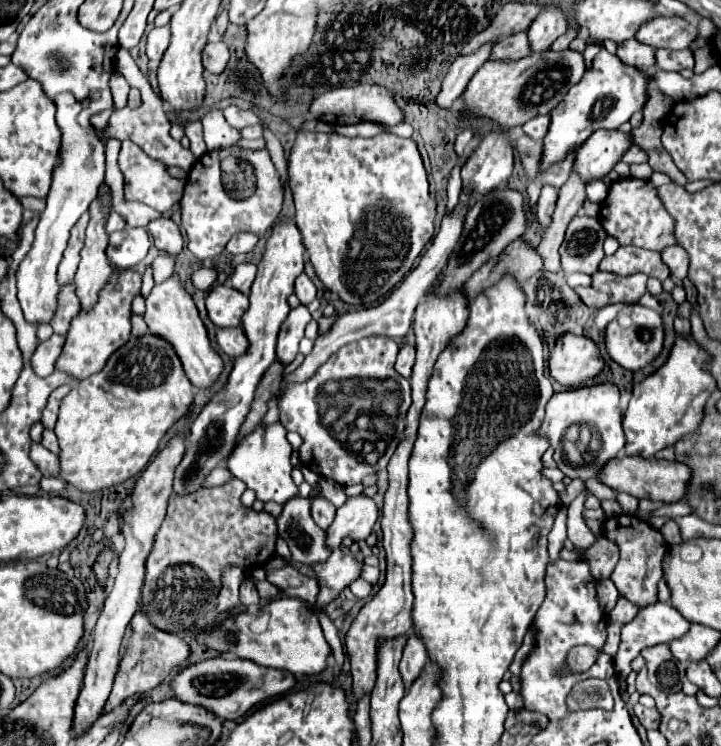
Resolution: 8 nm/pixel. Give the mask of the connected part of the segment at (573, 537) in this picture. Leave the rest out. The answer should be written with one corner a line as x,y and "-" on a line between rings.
582,491
580,497
576,497
568,507
568,539
574,543
576,549
586,549
596,539
582,519
582,503
586,501
586,495
588,493

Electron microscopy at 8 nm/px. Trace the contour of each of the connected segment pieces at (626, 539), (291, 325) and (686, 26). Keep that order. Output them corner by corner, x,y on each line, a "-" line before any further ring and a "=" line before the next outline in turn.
618,515
604,521
604,537
612,539
612,543
616,543
620,549
620,561
610,577
618,593
640,607
654,603
658,593
658,583
662,579
660,563
668,549
664,535
654,527
650,527
644,519
638,519
634,515
=
300,305
292,309
288,319
282,323
276,343
276,361
280,361
284,367
288,367
298,355
298,343
304,337
304,327
310,319
310,311
304,305
=
654,17
640,27
636,37
656,49
690,49
698,39
698,27
682,17

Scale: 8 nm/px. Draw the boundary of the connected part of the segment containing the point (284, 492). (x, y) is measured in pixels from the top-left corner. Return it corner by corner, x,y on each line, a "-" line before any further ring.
276,423
270,425
266,429
256,427
254,433
250,433
244,441
240,441
236,445
236,449
232,451
230,459
228,459
228,471
240,479
242,483
246,483
248,489
252,489
256,493
256,499
260,499
262,503
274,501
284,505
286,501
298,497
298,485
292,481
290,471
292,471
292,463
290,463
290,455
292,455
292,447
286,439
286,429

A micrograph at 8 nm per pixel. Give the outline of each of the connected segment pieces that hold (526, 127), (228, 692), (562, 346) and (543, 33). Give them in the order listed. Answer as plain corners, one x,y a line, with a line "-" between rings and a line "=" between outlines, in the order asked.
538,115
538,117
530,119
530,123
524,123
522,131
526,135
530,135
532,139
544,139
548,127
550,127
550,117
548,115
=
216,657
186,665
176,673
170,683
174,699
190,705
200,705
206,711
218,715
220,719
238,719
244,717
254,705
264,703
270,697
282,695
294,687
294,675
282,669
268,669
256,665
254,661
238,659
238,657
=
566,333
556,339
548,357
550,375
564,387
592,381
604,367
598,347
586,335
=
546,5
534,23
528,29
530,45
534,53
546,51
562,33
568,29
568,15
562,11
560,5

